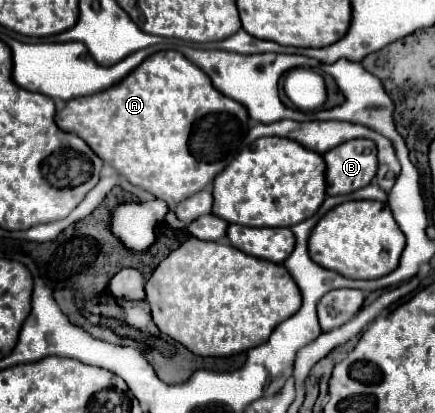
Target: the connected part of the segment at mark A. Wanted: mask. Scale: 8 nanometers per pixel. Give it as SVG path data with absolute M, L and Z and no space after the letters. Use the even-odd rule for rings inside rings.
M177 50L151 54L119 84L93 96L69 100L57 116L61 130L83 138L99 158L111 164L131 184L167 202L169 214L165 216L165 222L175 230L183 230L187 224L175 216L173 206L211 184L227 166L227 154L235 140L241 140L249 130L249 114L245 106L223 96L211 84L209 76ZM209 116L213 118L207 122L215 122L215 128L223 128L223 138L219 140L221 152L217 148L215 156L209 156L207 162L195 158L187 144L193 124L199 124Z

